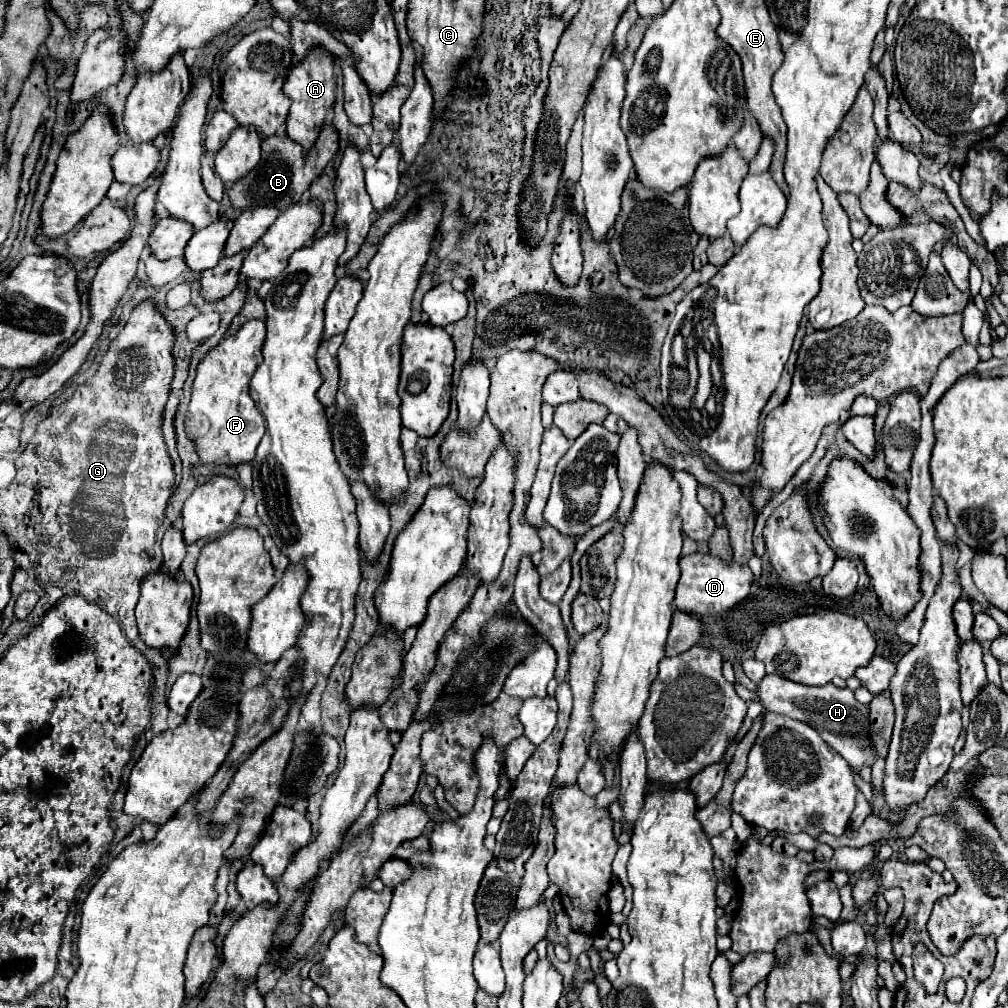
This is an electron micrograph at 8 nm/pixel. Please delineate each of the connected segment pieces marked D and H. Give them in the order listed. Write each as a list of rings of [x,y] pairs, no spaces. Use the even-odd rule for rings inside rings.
[[[712,554],[682,556],[680,570],[682,570],[682,576],[678,580],[674,608],[682,610],[686,614],[696,614],[696,616],[704,616],[706,612],[710,616],[714,616],[714,614],[722,614],[722,612],[730,610],[734,604],[742,602],[748,596],[750,584],[754,580],[748,566],[726,564],[724,560],[714,558]]]
[[[772,674],[758,684],[758,696],[766,706],[766,710],[810,724],[822,736],[822,740],[830,748],[834,748],[854,770],[860,771],[866,764],[872,766],[876,761],[876,748],[872,746],[872,740],[870,740],[870,724],[868,720],[864,722],[860,720],[858,700],[854,698],[852,690],[838,688],[834,684],[804,686]]]

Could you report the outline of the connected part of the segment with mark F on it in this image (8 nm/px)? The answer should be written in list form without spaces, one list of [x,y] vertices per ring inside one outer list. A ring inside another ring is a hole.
[[[248,320],[236,334],[224,338],[198,364],[192,386],[192,400],[186,414],[186,434],[196,444],[202,464],[250,462],[264,436],[264,416],[250,396],[250,380],[262,358],[266,338],[264,320]]]

